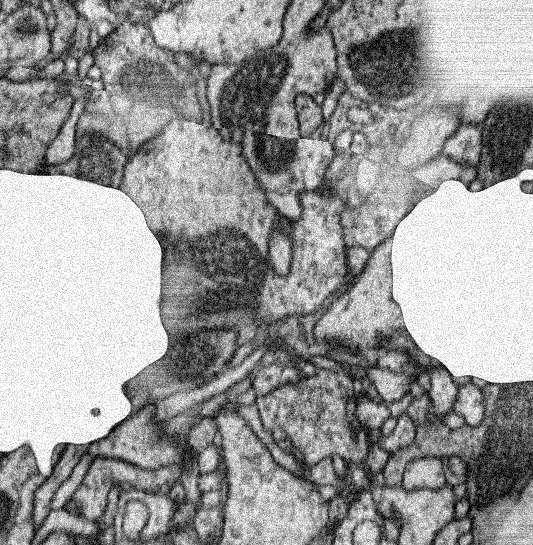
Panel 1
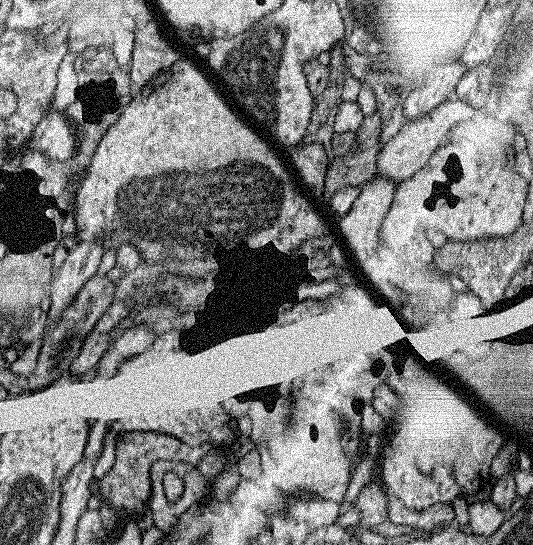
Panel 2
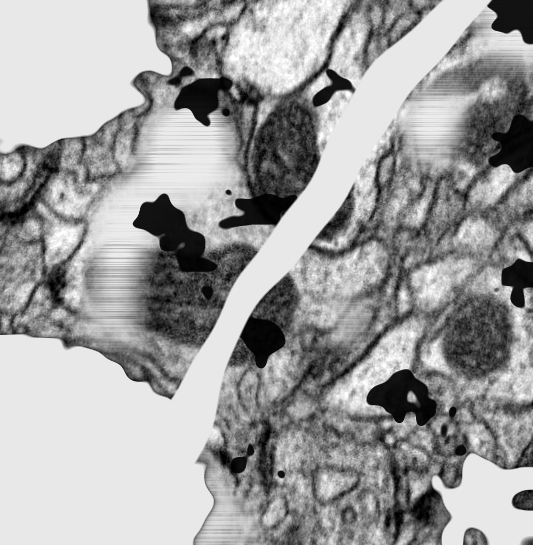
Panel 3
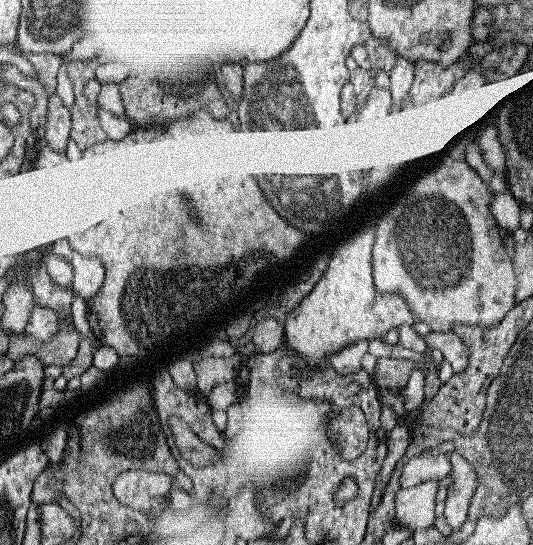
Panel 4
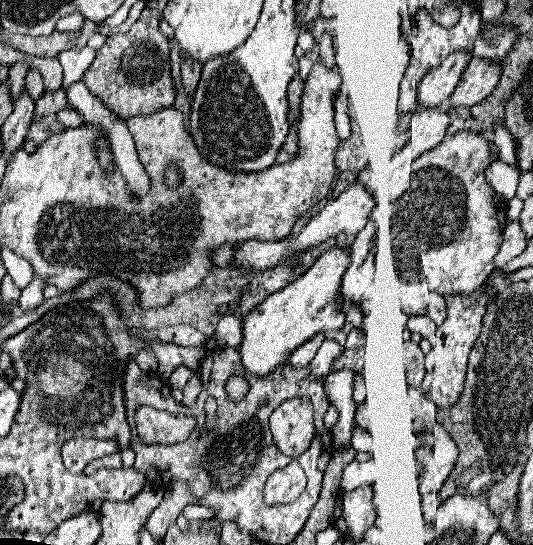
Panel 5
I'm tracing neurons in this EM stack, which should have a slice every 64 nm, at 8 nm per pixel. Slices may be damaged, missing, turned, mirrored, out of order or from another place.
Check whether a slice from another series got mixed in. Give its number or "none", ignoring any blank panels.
none

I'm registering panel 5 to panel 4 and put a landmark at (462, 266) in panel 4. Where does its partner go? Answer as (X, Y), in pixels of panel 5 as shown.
(451, 231)

